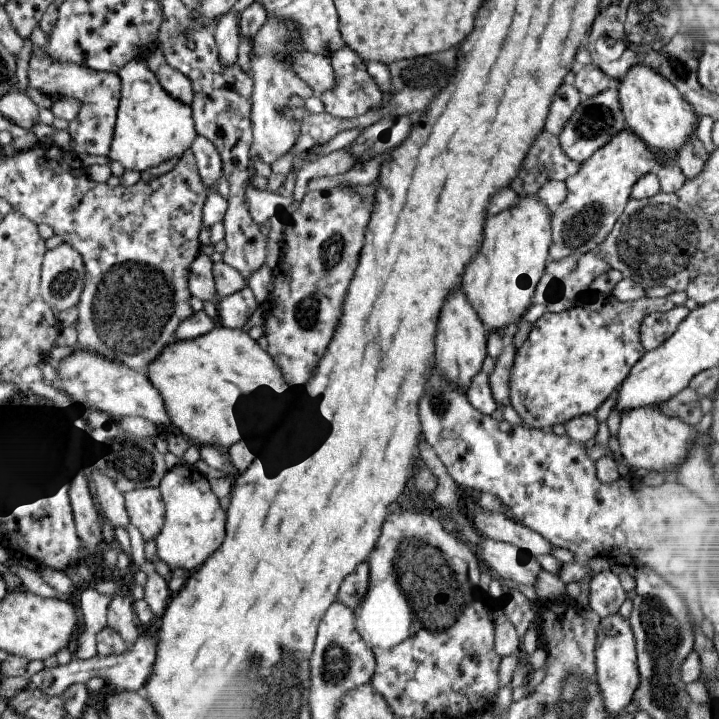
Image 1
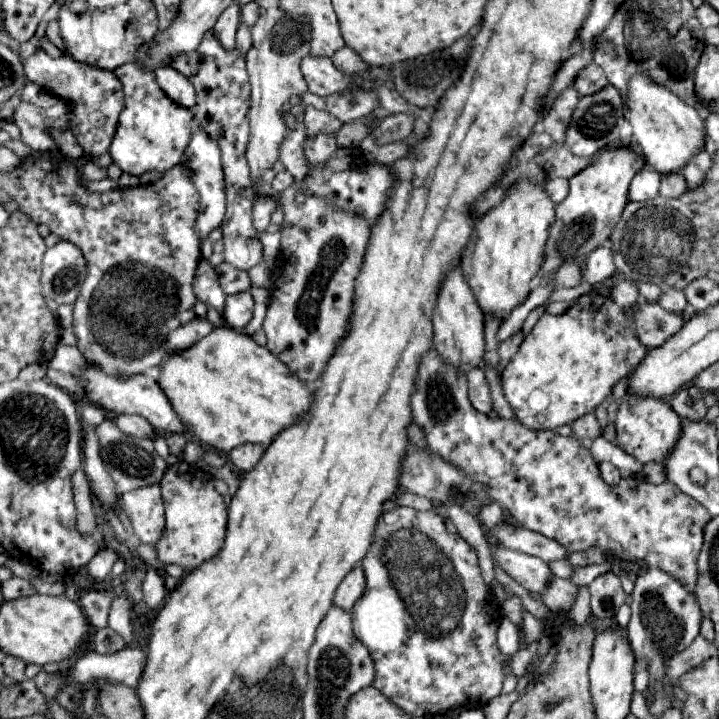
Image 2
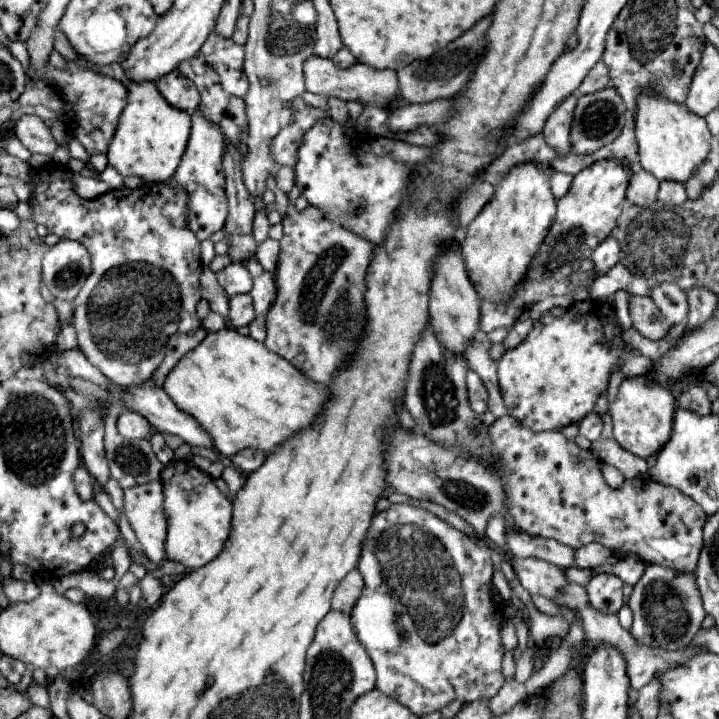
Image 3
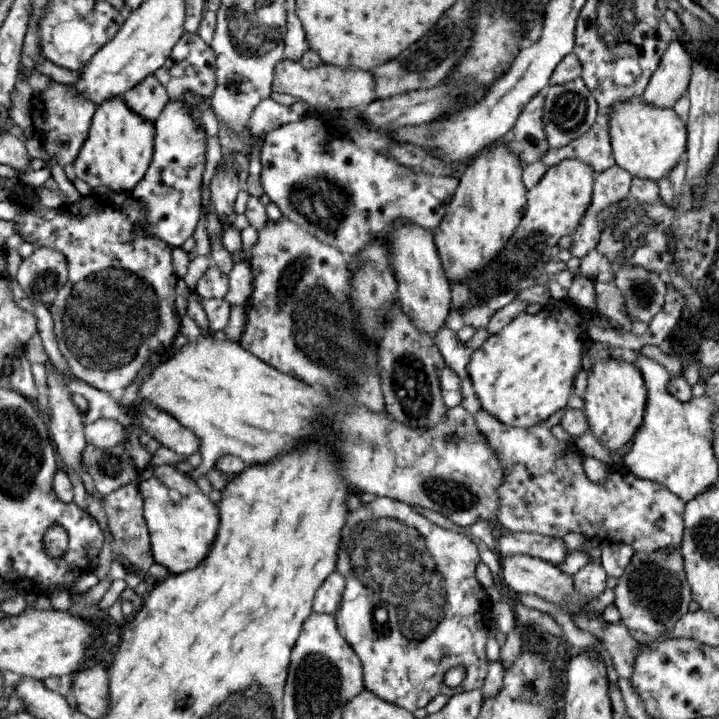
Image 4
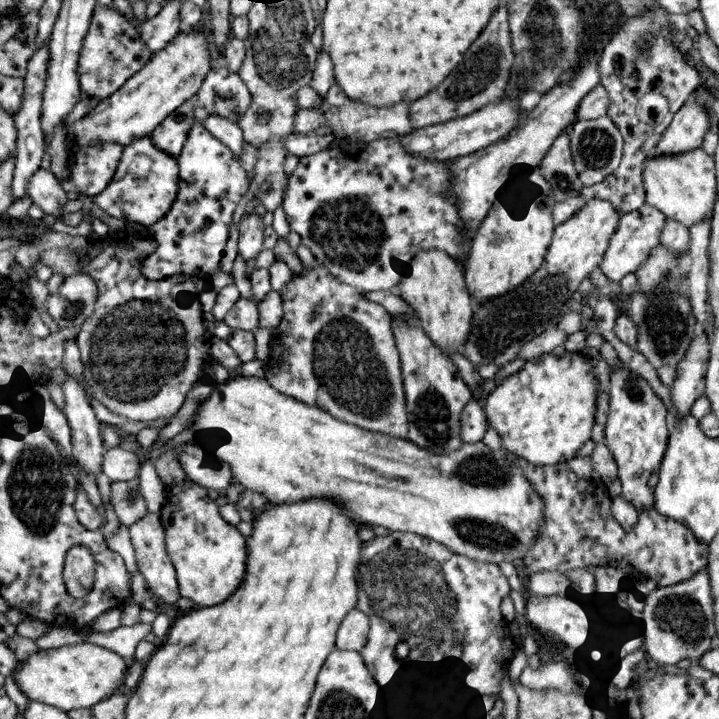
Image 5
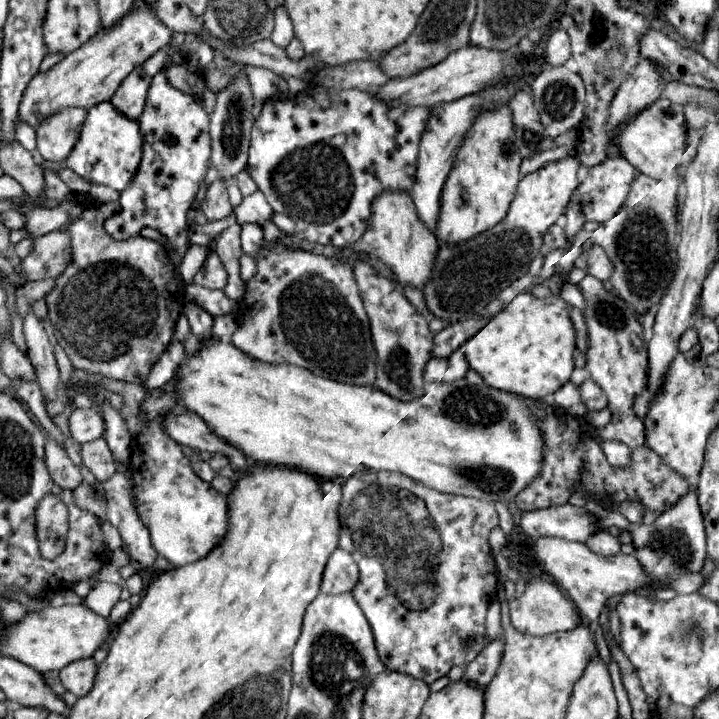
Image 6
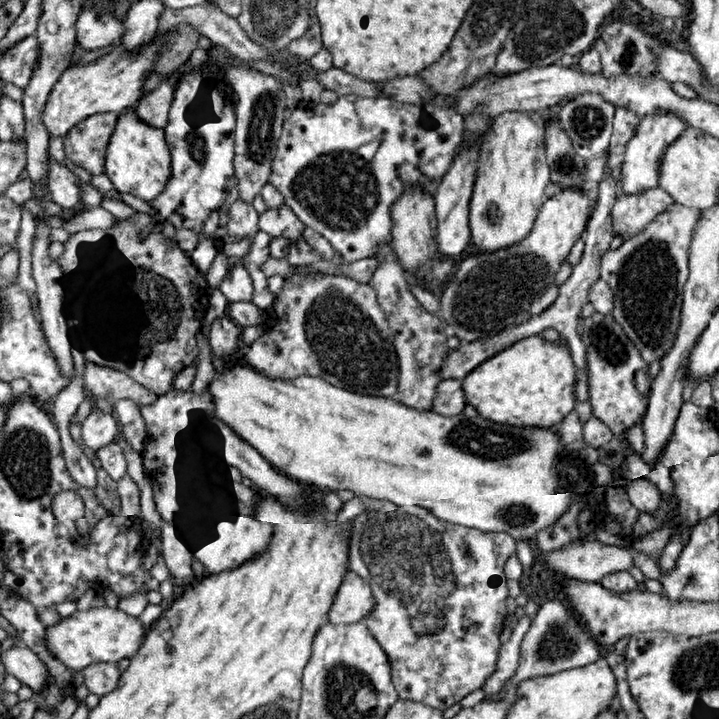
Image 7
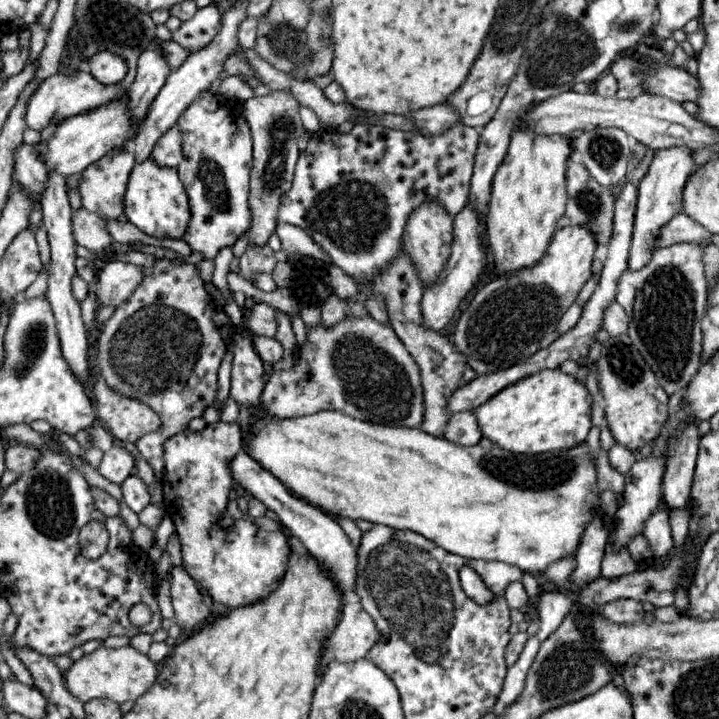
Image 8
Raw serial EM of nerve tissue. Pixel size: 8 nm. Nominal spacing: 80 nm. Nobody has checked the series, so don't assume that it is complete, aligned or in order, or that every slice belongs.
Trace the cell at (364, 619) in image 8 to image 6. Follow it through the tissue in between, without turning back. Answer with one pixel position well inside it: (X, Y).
(341, 574)

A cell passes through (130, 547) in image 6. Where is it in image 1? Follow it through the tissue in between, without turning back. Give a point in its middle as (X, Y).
(145, 508)

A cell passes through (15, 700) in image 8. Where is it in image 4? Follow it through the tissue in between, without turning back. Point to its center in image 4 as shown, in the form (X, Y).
(51, 707)

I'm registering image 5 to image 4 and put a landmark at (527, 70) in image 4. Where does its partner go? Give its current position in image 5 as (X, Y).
(556, 106)

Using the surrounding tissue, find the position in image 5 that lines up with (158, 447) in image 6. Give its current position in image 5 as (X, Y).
(187, 489)

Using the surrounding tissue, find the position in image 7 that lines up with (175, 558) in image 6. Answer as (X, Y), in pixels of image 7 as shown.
(206, 563)

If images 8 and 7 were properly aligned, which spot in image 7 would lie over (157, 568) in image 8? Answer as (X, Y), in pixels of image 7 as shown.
(151, 531)

